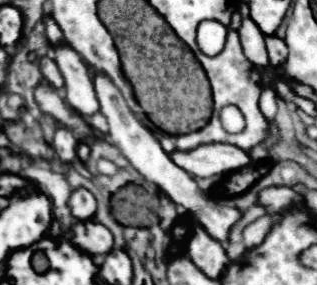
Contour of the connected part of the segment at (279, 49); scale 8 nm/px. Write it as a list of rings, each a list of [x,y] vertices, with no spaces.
[[[265,35],[265,45],[269,51],[269,59],[273,63],[273,67],[279,67],[279,63],[285,61],[287,57],[287,45],[283,39],[279,39],[277,35]]]

